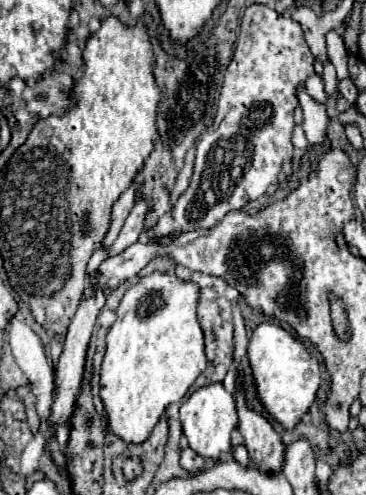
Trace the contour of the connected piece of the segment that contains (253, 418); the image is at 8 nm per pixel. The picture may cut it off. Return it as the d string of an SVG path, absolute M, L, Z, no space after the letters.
M238 379L238 387L234 393L236 409L240 417L240 433L244 437L244 445L250 453L252 463L262 473L278 473L284 461L284 445L280 435L274 431L272 423L260 415L256 409L248 407L246 395L242 389L242 379Z

